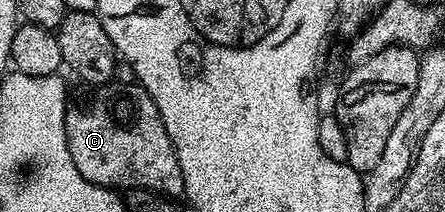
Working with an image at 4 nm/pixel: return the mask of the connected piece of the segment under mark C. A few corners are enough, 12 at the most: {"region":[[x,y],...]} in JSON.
{"region":[[144,87],[66,112],[80,176],[115,192],[184,191]]}

